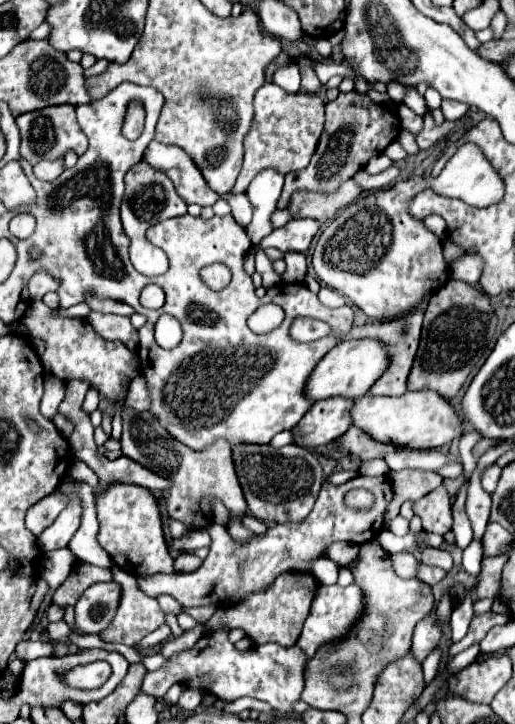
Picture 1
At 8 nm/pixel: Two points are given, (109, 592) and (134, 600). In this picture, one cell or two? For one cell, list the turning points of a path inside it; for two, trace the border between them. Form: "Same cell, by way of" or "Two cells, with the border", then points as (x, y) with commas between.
Two cells, with the border (100, 634), (111, 625), (121, 603), (121, 585), (113, 581)

